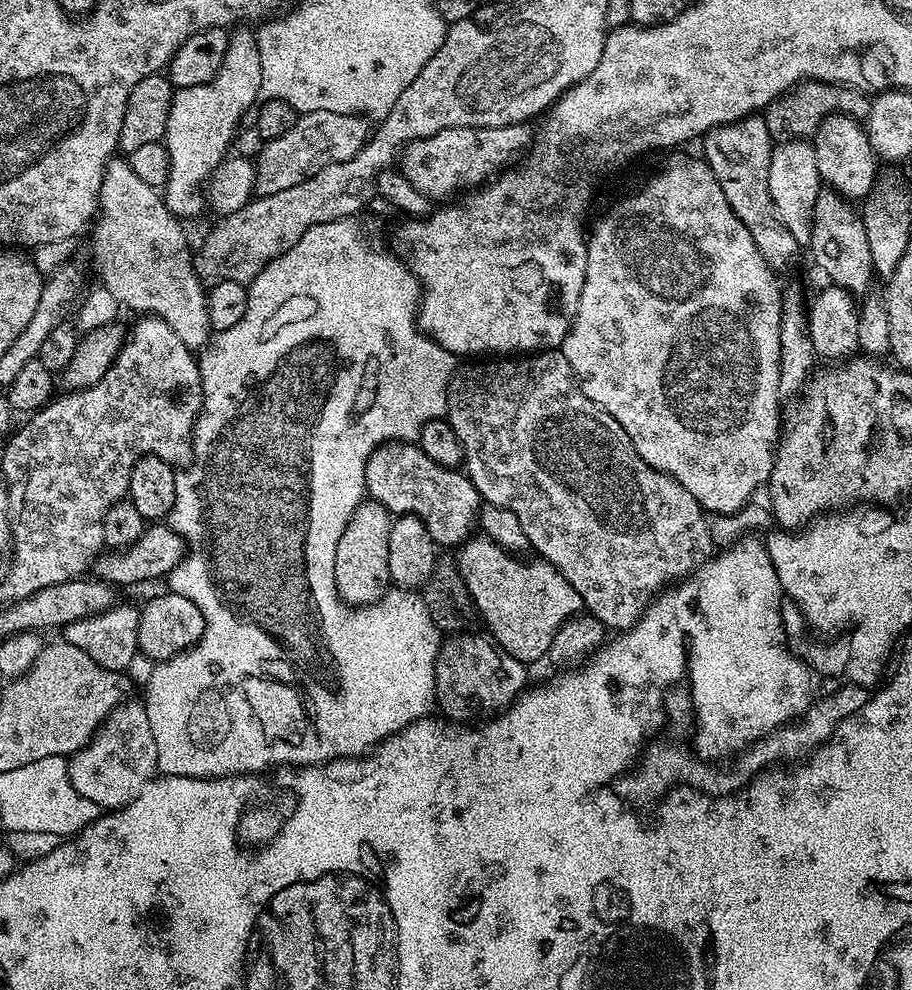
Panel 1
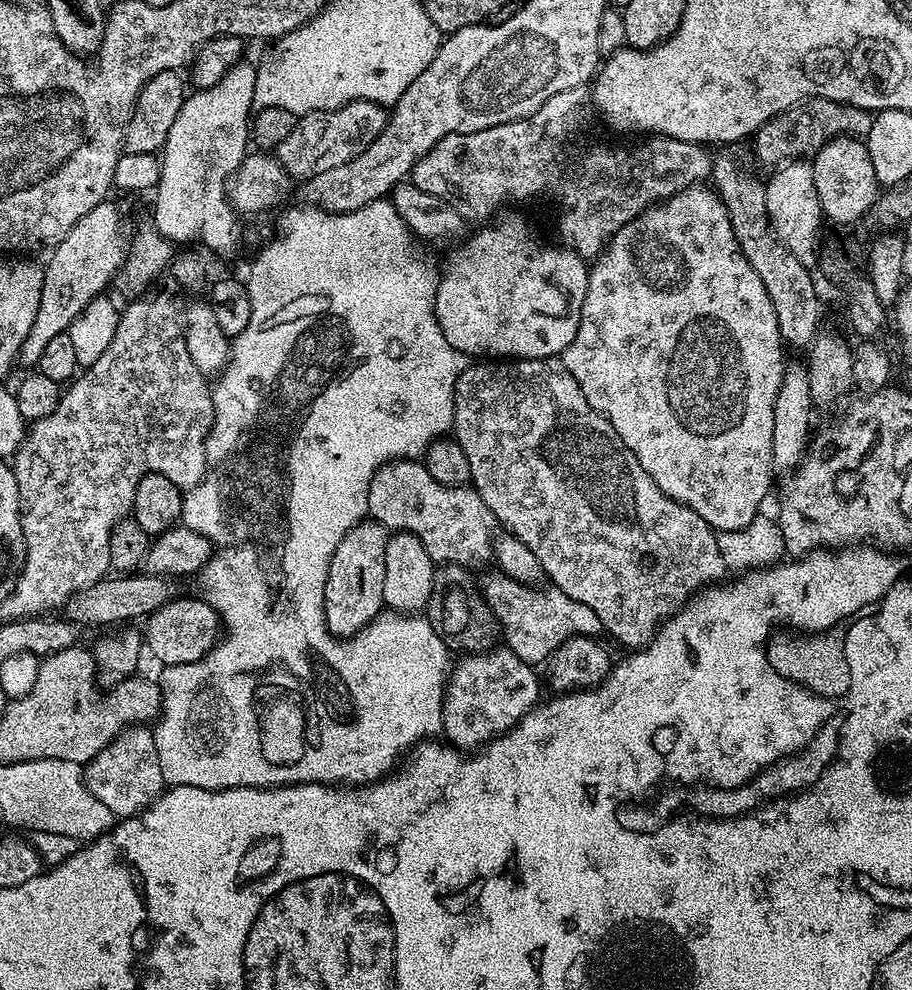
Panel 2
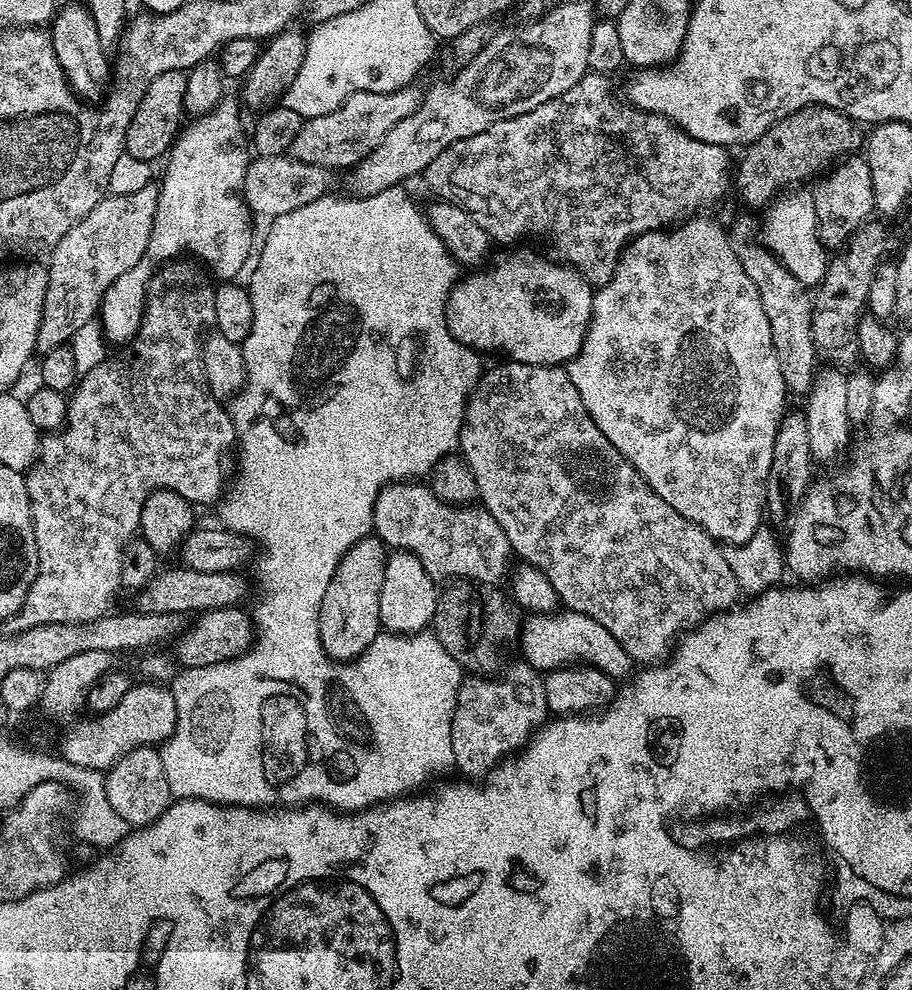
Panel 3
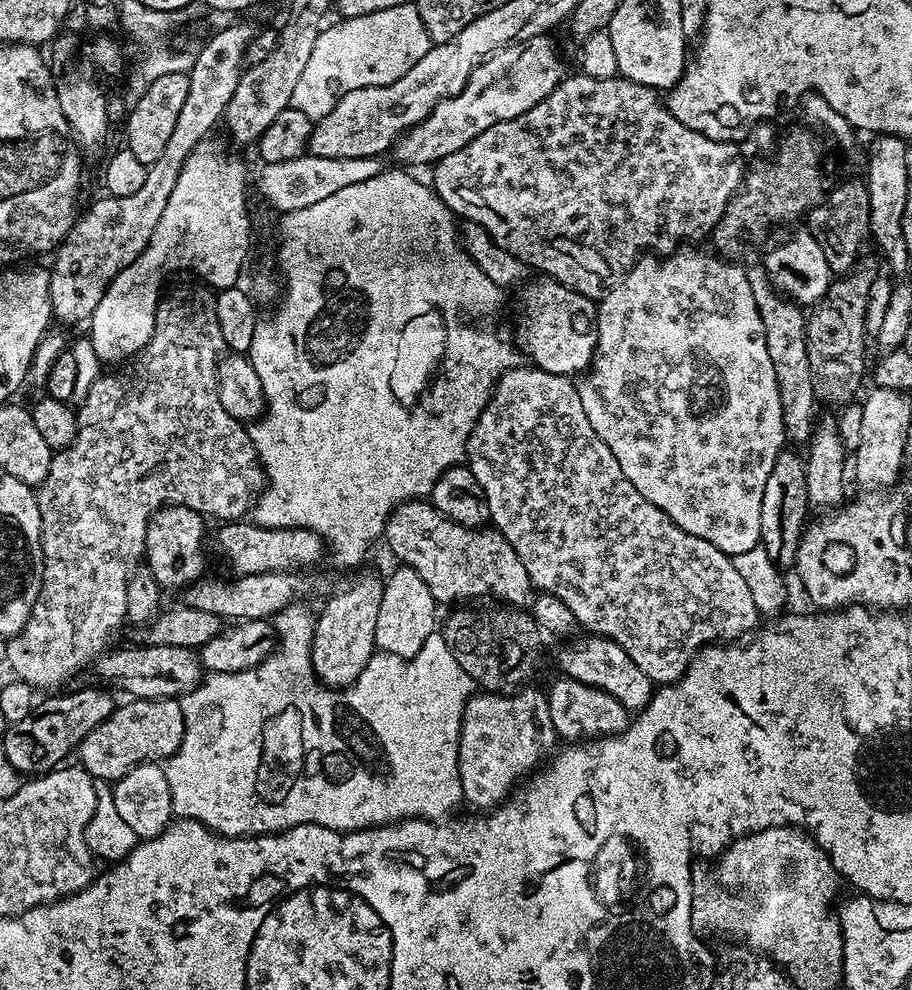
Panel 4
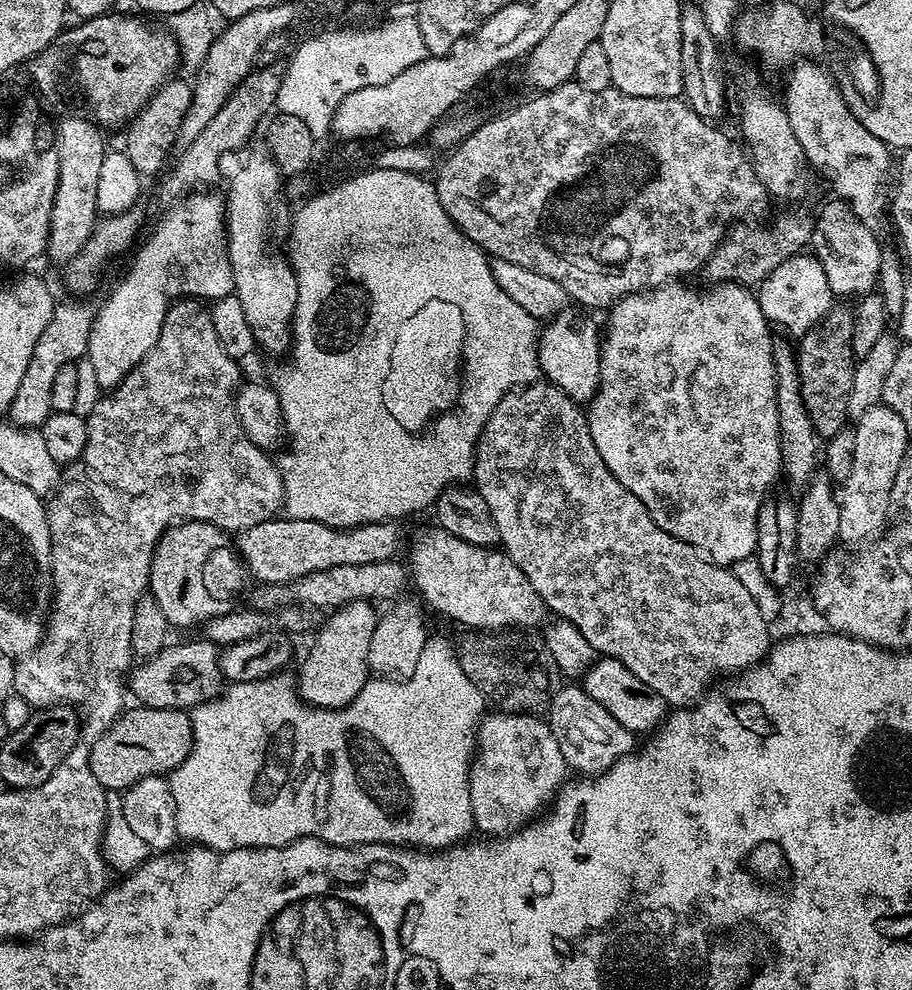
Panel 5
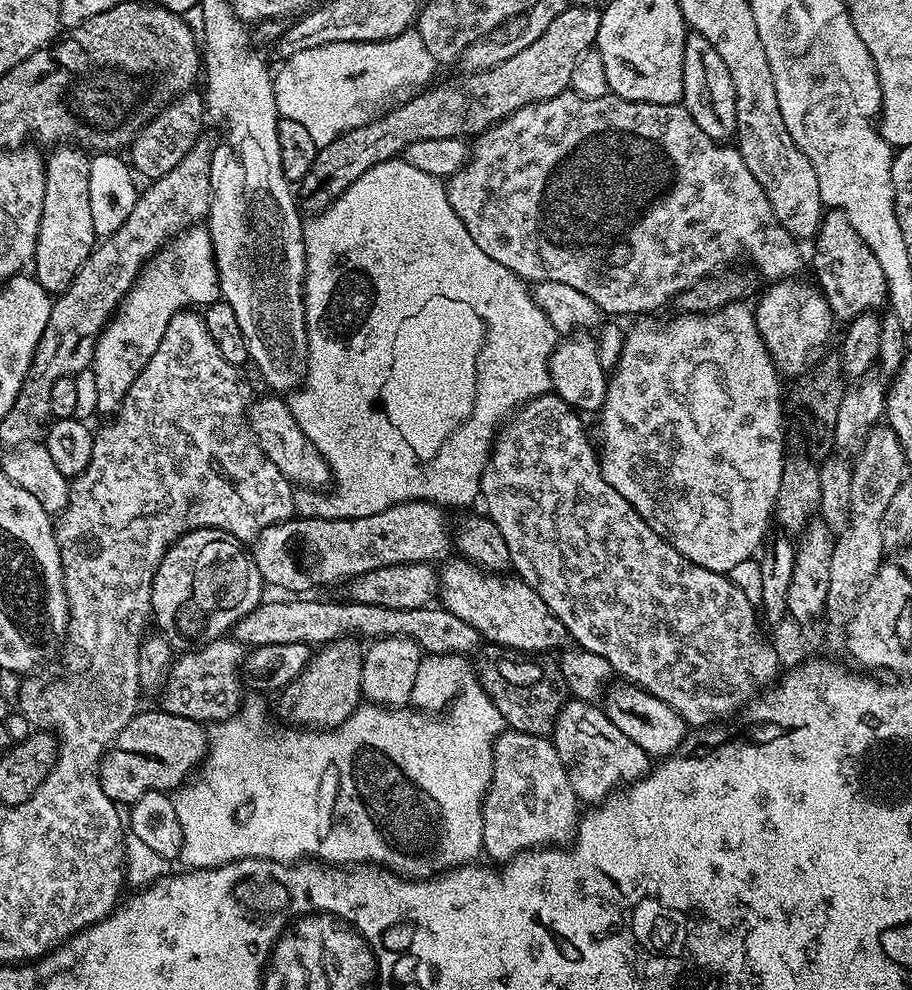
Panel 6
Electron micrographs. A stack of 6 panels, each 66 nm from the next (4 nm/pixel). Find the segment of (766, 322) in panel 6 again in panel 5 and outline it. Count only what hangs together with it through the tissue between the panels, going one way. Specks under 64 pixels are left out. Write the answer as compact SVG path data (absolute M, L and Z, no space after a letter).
M797 254L786 258L759 284L758 299L769 325L777 329L788 328L787 335L792 338L799 338L810 331L834 307L834 297L826 282L826 270L812 254Z

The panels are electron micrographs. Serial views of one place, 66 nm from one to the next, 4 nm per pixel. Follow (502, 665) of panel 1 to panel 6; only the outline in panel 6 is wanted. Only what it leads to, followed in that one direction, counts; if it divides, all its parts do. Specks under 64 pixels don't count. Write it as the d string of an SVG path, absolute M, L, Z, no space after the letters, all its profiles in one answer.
M505 730L496 737L496 743L492 745L492 781L488 787L488 792L484 796L484 805L482 806L482 838L484 839L483 855L492 862L503 862L512 860L522 852L531 852L539 849L541 846L560 846L565 843L564 839L568 835L571 837L578 828L578 801L574 790L570 786L570 778L566 778L566 770L562 766L562 758L558 758L558 750L553 746L551 739L547 736L535 736L534 734L524 734L522 732L513 732Z

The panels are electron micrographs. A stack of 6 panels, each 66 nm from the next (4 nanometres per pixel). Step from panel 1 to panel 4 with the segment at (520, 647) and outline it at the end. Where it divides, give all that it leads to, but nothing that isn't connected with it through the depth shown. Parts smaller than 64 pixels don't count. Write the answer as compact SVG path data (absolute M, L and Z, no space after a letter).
M595 634L580 635L568 642L573 642L573 644L566 645L557 654L556 660L560 663L561 670L564 671L561 673L578 682L586 682L595 688L606 690L606 694L610 694L618 702L622 702L622 706L626 709L644 708L650 702L654 685L650 678L646 678L646 674L642 674L642 669L634 663L634 658L630 658L630 654L626 654L626 650L622 650L622 646L618 646L618 642L614 642L610 638Z

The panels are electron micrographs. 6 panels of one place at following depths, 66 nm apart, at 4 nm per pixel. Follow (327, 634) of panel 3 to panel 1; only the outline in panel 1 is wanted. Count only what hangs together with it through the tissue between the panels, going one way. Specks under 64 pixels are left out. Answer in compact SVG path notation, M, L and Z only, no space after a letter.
M371 498L361 502L342 538L338 538L338 550L334 554L334 582L341 600L349 606L373 604L390 588L389 545L390 530L394 517L384 506Z

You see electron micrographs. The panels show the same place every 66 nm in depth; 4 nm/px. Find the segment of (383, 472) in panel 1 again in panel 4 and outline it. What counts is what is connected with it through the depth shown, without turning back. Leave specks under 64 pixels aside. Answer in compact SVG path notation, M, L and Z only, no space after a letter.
M417 498L398 504L384 524L383 541L387 542L391 552L401 565L410 566L426 582L430 594L434 594L437 605L455 605L457 602L472 602L475 596L493 596L493 601L508 606L524 606L529 603L534 592L532 580L522 566L522 558L514 554L514 546L495 527L467 528L458 522L448 520L427 499Z

